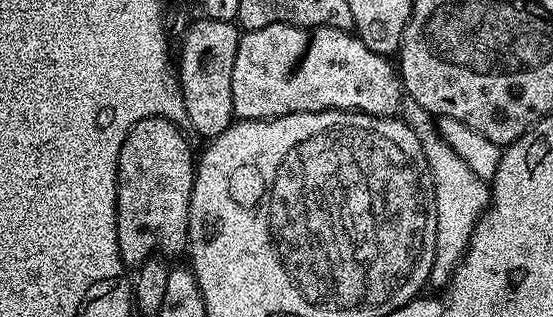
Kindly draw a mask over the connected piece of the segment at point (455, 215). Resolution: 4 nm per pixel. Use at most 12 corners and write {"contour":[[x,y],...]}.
{"contour":[[410,98],[403,123],[430,168],[437,223],[428,283],[444,289],[490,207],[490,187]]}

